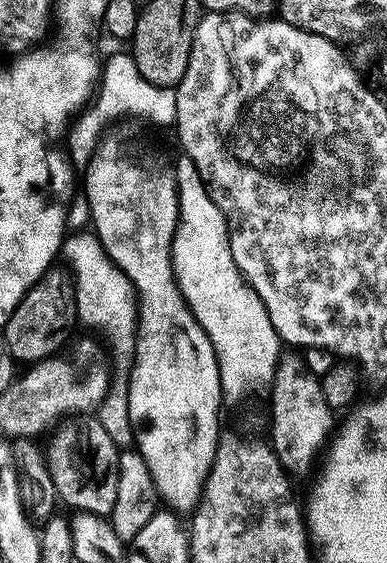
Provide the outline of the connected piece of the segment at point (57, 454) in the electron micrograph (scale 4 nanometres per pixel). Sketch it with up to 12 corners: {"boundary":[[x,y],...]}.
{"boundary":[[97,416],[59,424],[44,448],[71,510],[109,518],[120,447]]}

